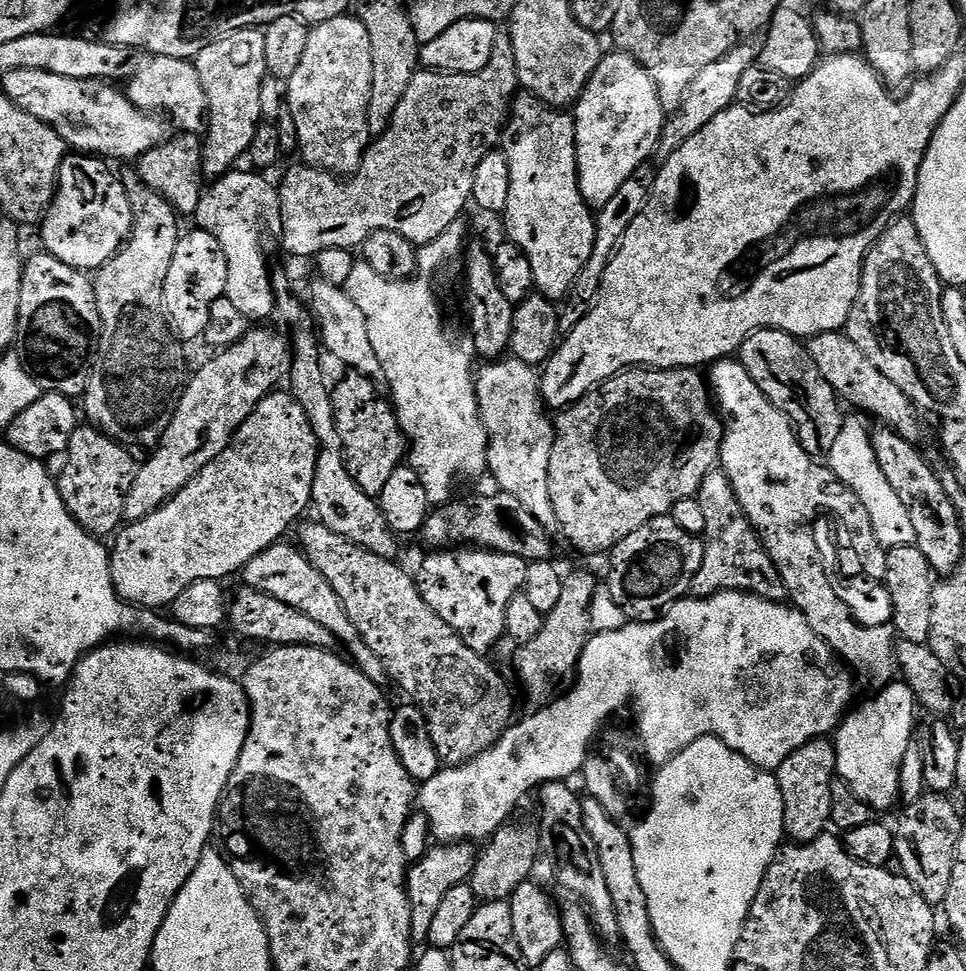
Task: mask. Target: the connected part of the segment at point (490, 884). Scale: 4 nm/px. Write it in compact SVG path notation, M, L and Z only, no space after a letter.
M535 823L503 824L493 836L488 837L476 857L470 883L477 901L489 904L499 900L511 900L514 890L518 890L520 884L527 884L533 879L532 871L541 856L540 830Z

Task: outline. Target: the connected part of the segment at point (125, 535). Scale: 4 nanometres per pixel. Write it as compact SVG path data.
M277 390L271 392L269 396L263 400L259 406L252 411L250 418L246 418L246 422L242 422L242 426L236 431L235 437L226 450L222 450L222 454L218 454L218 458L214 458L214 462L210 462L185 488L178 490L178 494L174 494L167 500L158 510L154 510L154 514L150 514L141 520L134 520L125 523L120 531L116 533L110 544L110 574L114 582L114 590L120 595L121 600L136 605L137 608L151 608L153 610L167 609L174 602L174 598L178 598L178 594L182 594L182 590L186 590L186 586L194 586L194 582L202 582L203 580L219 580L227 581L227 576L243 573L244 568L254 558L258 558L258 554L262 554L266 550L270 550L270 546L281 543L285 539L284 536L292 528L292 523L303 514L309 511L312 503L312 487L314 486L314 466L318 462L318 450L320 444L316 440L314 434L314 426L310 426L310 418L306 418L306 410L302 410L302 406L298 406L298 402L292 397L291 391Z

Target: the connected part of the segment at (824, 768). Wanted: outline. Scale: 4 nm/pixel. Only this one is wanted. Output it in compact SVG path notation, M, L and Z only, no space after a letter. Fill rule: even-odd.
M831 739L811 740L802 750L794 750L780 768L775 769L776 781L782 790L784 803L784 830L789 841L808 844L829 831L832 818L832 781L836 776L836 745Z

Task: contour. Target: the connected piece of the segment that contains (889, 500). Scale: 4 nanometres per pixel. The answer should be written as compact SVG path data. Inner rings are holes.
M849 415L842 426L842 434L838 442L834 442L834 450L826 457L827 467L850 490L858 494L858 498L866 506L870 514L870 522L874 522L874 534L878 534L878 542L885 548L901 548L907 544L915 545L914 522L910 522L910 514L902 502L902 498L894 492L894 486L886 480L882 466L876 457L873 437L870 429L859 420L859 415Z

